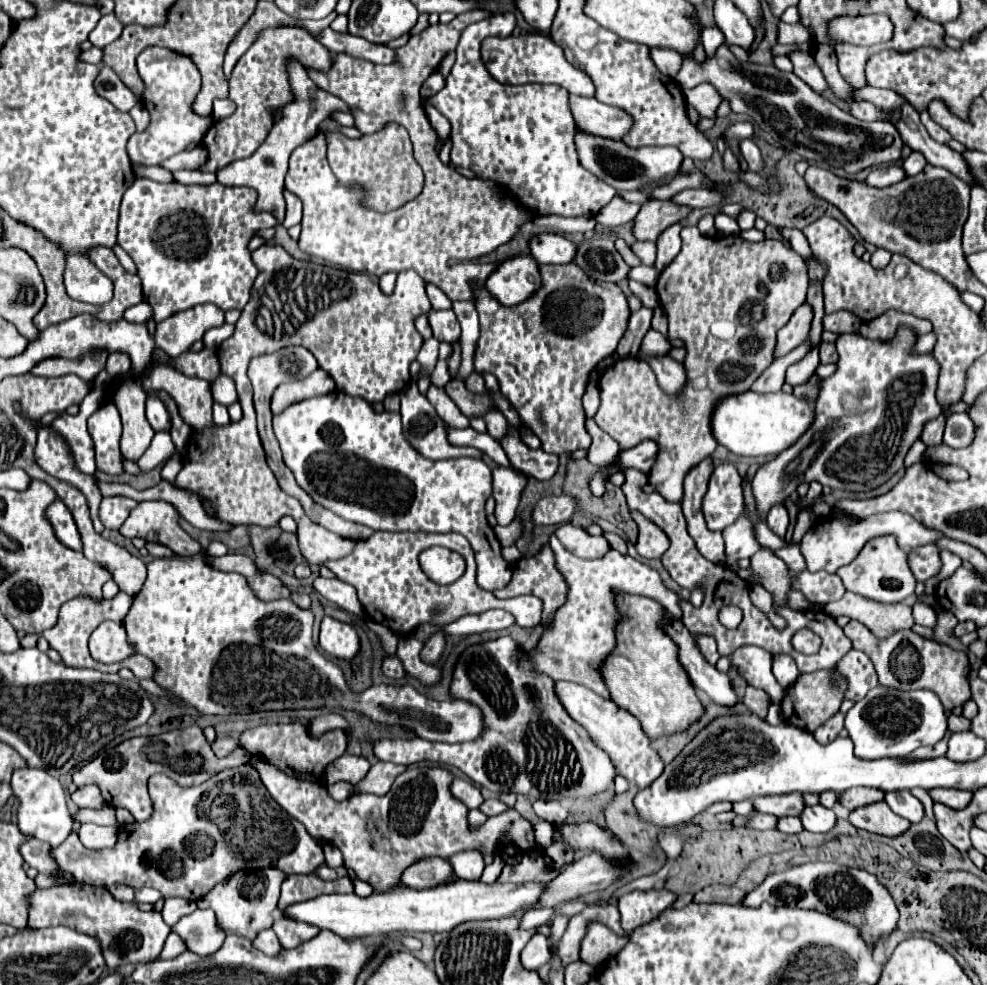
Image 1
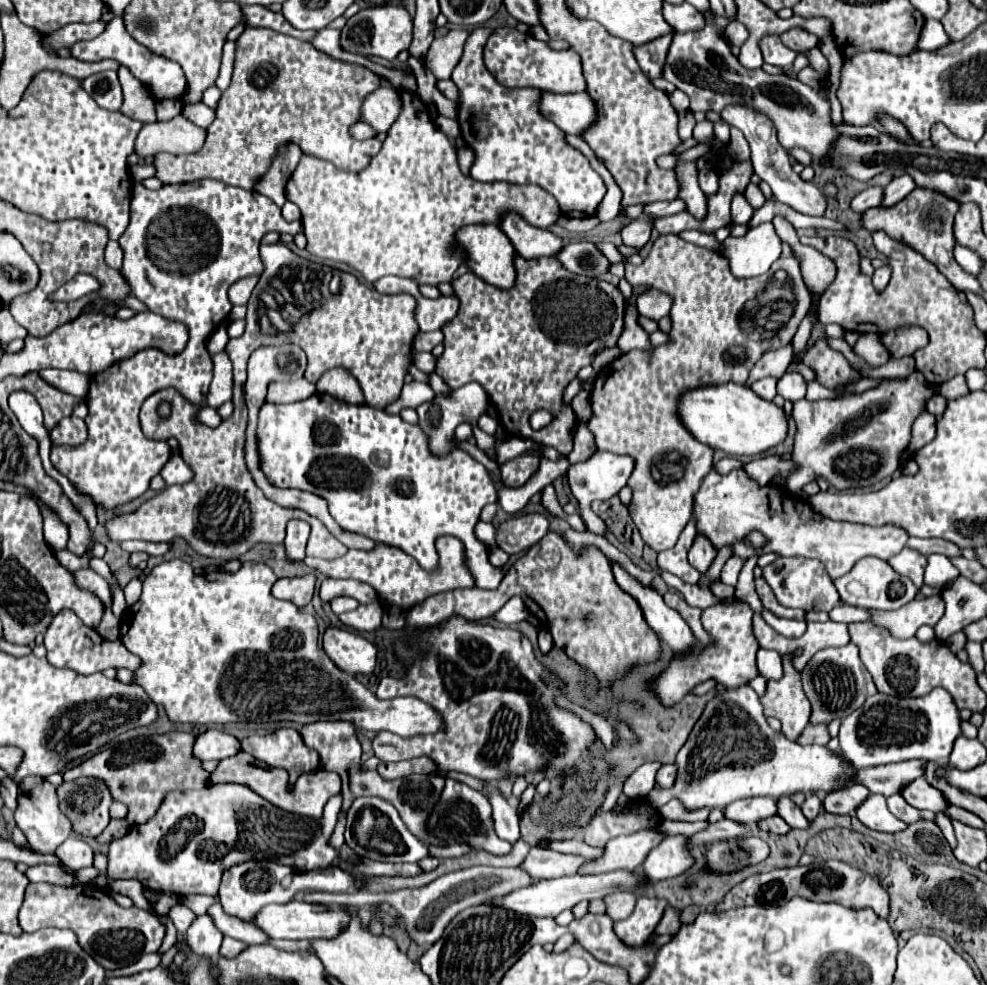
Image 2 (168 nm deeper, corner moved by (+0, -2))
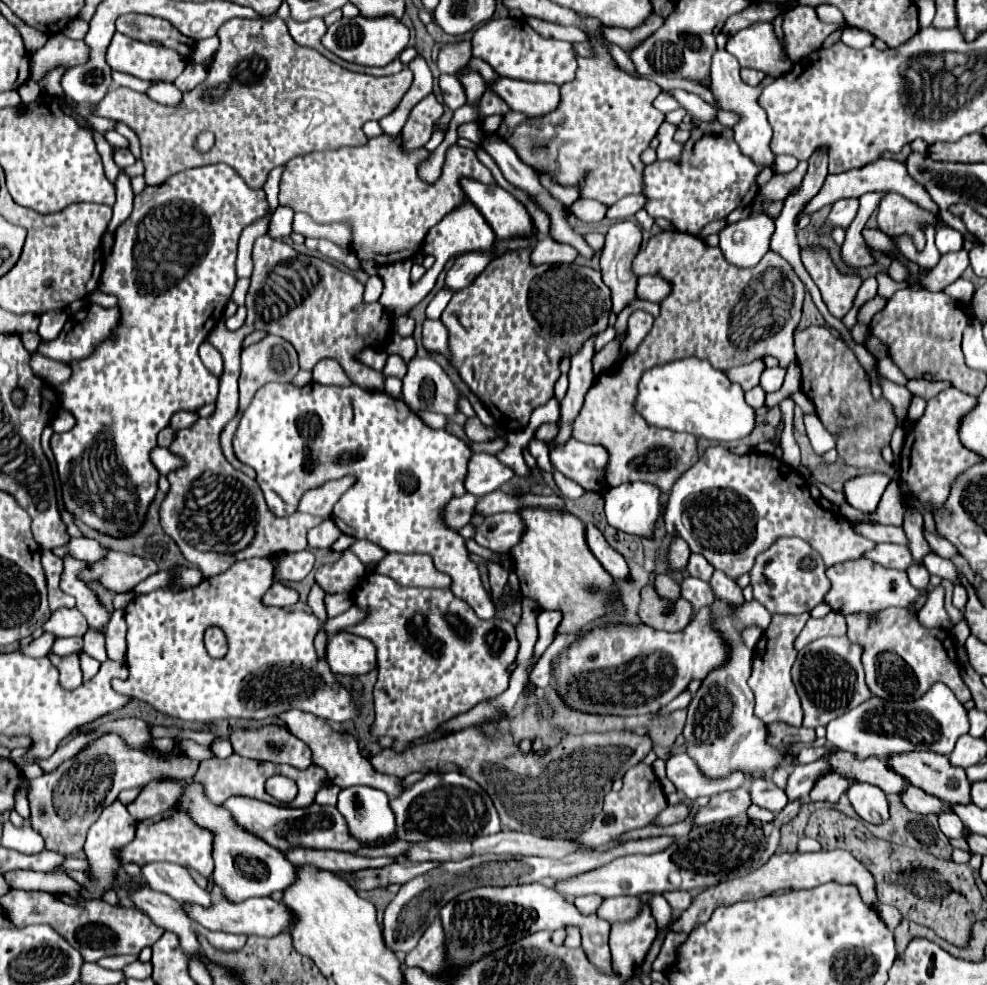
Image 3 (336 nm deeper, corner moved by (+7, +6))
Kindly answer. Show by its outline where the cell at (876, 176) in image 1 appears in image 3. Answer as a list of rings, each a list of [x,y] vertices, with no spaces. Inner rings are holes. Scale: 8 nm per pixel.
[[[848,198],[848,200],[840,200],[840,202],[834,202],[826,222],[816,230],[818,236],[826,236],[826,234],[832,234],[834,228],[848,228],[852,224],[852,220],[856,218],[856,212],[858,212],[858,200],[856,198]]]

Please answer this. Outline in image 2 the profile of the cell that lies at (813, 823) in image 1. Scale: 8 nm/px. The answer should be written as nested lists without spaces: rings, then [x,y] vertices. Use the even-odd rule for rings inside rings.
[[[779,798],[779,816],[783,816],[783,820],[787,820],[791,828],[805,830],[807,826],[811,826],[811,822],[803,816],[801,808],[791,802],[791,798]]]

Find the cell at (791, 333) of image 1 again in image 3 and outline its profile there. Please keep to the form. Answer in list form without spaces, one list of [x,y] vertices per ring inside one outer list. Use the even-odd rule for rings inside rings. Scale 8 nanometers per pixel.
[[[756,360],[756,362],[744,364],[744,366],[736,366],[736,368],[728,370],[726,376],[728,376],[730,382],[740,384],[742,390],[748,392],[748,390],[752,390],[758,384],[762,372],[764,372],[764,362],[762,360]]]

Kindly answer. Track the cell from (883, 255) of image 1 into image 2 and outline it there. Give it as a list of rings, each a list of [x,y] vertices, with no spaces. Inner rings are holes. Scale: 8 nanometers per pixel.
[[[889,266],[875,268],[875,272],[873,272],[873,284],[877,286],[877,290],[883,290],[883,286],[887,286],[887,282],[889,282],[889,276],[891,276],[891,270],[889,270]]]

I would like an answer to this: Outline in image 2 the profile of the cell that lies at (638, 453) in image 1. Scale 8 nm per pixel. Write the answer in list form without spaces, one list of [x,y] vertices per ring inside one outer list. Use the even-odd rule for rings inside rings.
[[[599,452],[595,454],[591,460],[585,460],[585,462],[579,462],[579,464],[573,464],[569,470],[567,470],[567,476],[569,476],[569,484],[571,484],[571,492],[573,496],[579,500],[579,506],[581,506],[581,518],[583,522],[587,524],[587,530],[593,532],[593,534],[599,534],[599,536],[605,536],[609,530],[605,526],[605,522],[591,512],[591,502],[593,500],[609,500],[611,496],[615,496],[619,492],[619,488],[623,488],[631,476],[635,468],[635,460],[631,456],[621,456],[621,454],[611,454],[611,452]]]

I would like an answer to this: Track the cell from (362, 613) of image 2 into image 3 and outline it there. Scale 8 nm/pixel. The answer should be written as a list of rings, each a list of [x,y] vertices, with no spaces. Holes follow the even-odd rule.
[[[244,560],[228,568],[216,578],[202,580],[196,588],[188,590],[156,590],[144,596],[136,596],[126,610],[128,622],[128,654],[126,662],[130,668],[128,680],[112,680],[112,688],[120,694],[134,696],[142,702],[148,702],[156,710],[188,720],[188,722],[214,722],[224,718],[248,718],[264,720],[272,718],[284,710],[298,708],[310,712],[328,722],[344,722],[354,718],[356,706],[350,698],[350,692],[334,678],[326,660],[316,658],[314,636],[324,630],[333,635],[356,622],[360,622],[366,612],[358,606],[352,606],[344,614],[327,620],[318,620],[314,614],[302,610],[284,610],[268,608],[262,604],[264,592],[272,586],[274,566],[270,560]],[[216,626],[228,638],[228,654],[220,660],[210,658],[204,648],[204,632]]]

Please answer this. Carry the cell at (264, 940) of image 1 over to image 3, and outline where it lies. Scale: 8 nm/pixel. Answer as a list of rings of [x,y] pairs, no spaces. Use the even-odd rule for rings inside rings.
[[[150,862],[142,866],[142,878],[154,888],[178,902],[196,902],[200,906],[210,906],[210,894],[196,884],[184,866],[170,862]]]

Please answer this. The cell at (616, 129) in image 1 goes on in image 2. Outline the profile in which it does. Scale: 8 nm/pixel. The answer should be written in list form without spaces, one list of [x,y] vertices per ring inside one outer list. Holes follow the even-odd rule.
[[[587,92],[547,94],[541,98],[543,116],[555,122],[567,134],[583,134],[597,120],[597,106]]]

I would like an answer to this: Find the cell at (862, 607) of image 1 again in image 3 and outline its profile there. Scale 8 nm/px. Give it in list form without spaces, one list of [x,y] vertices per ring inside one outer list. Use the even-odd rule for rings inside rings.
[[[942,586],[932,588],[928,594],[928,602],[924,606],[924,610],[918,612],[920,624],[926,628],[946,628],[950,630],[954,626],[954,622],[950,620],[946,608],[944,608],[944,590]]]

